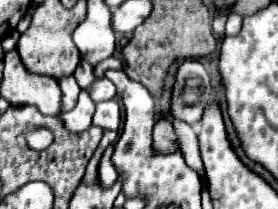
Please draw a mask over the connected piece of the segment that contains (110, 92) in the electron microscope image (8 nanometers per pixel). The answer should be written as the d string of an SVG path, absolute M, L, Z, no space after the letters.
M106 77L104 79L94 79L94 83L88 85L86 91L90 93L90 97L92 97L94 103L108 101L108 99L114 99L116 97L116 87Z

